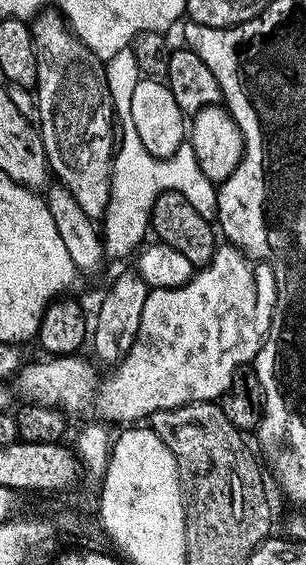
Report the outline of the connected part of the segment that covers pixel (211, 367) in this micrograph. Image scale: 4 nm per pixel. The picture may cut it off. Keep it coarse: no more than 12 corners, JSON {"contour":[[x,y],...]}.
{"contour":[[241,248],[147,291],[99,384],[82,354],[27,362],[33,403],[117,426],[221,401],[266,341],[269,266]]}

